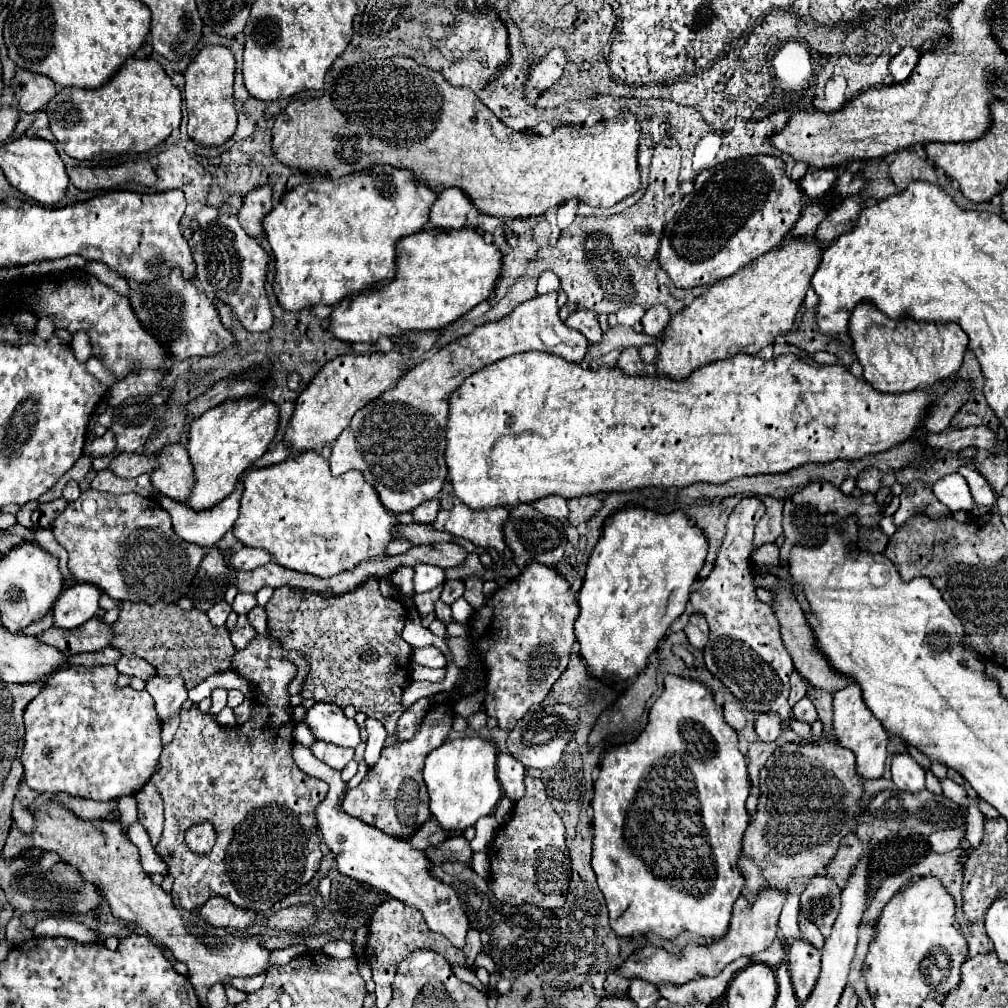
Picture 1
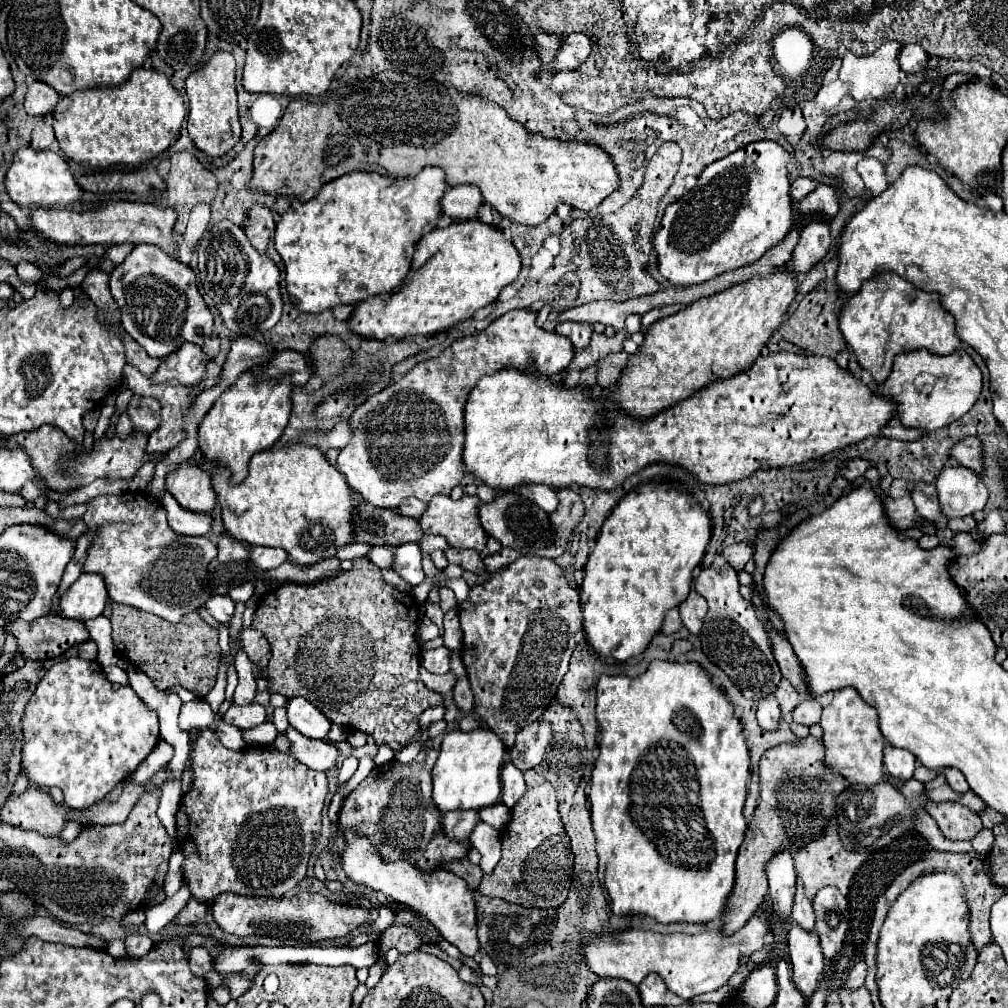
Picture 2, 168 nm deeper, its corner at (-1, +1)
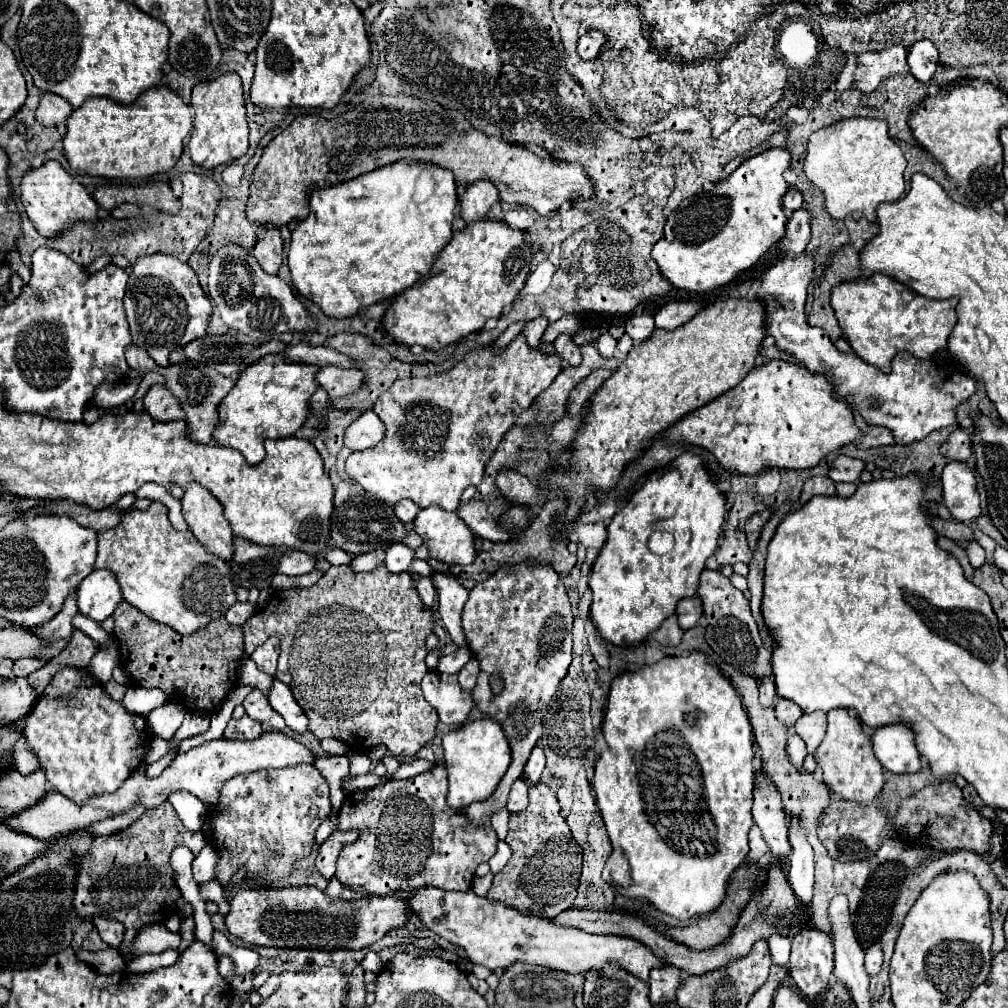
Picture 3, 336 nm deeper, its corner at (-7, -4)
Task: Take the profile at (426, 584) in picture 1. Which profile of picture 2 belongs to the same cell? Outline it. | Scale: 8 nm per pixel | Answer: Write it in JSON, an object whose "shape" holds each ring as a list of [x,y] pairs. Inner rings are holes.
{"shape":[[[403,543],[395,549],[395,559],[393,559],[393,571],[397,571],[407,583],[413,587],[419,585],[425,577],[423,567],[421,567],[421,549],[417,543]]]}

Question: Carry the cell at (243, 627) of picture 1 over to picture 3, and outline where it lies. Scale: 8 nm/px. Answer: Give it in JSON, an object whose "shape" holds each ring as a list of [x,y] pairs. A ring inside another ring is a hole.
{"shape":[[[271,636],[267,638],[259,648],[255,648],[255,652],[251,654],[251,660],[257,664],[257,668],[261,672],[267,672],[271,676],[275,676],[277,670],[277,658],[279,658],[279,638]]]}

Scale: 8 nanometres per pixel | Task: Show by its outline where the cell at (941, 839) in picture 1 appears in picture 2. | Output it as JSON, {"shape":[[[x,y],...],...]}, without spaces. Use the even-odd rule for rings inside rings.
{"shape":[[[929,801],[925,809],[937,821],[941,833],[951,841],[959,841],[959,839],[969,841],[983,829],[981,817],[977,813],[971,813],[961,803],[951,803],[951,801],[931,803]]]}

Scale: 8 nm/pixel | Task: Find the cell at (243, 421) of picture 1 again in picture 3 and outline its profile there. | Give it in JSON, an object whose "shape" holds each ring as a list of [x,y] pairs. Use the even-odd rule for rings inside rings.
{"shape":[[[267,354],[259,362],[247,366],[235,388],[219,404],[219,424],[213,440],[219,446],[231,446],[245,456],[249,466],[259,464],[263,456],[263,440],[293,436],[309,416],[309,398],[319,388],[315,372],[319,368],[301,362],[289,362],[279,354]]]}

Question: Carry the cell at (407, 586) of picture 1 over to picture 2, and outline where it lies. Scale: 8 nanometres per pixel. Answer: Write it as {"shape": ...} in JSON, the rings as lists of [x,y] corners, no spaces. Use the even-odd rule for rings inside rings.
{"shape":[[[383,545],[383,547],[371,547],[367,553],[367,559],[377,565],[379,569],[389,569],[389,563],[393,563],[393,547]]]}

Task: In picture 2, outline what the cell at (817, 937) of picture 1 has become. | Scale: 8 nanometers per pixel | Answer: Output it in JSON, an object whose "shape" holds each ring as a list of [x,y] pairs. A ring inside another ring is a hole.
{"shape":[[[801,879],[797,881],[797,891],[795,891],[795,903],[793,903],[791,919],[793,919],[797,925],[801,925],[803,929],[807,929],[807,931],[813,931],[813,929],[815,929],[813,907],[811,907],[811,901],[807,899],[807,895],[805,895],[805,889],[803,889]]]}

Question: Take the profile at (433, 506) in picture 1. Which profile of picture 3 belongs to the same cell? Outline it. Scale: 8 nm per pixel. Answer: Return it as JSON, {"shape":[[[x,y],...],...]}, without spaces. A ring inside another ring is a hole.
{"shape":[[[401,500],[401,502],[395,504],[395,514],[405,524],[411,524],[415,520],[415,516],[419,514],[419,510],[421,508],[415,502],[411,502],[411,500]]]}

